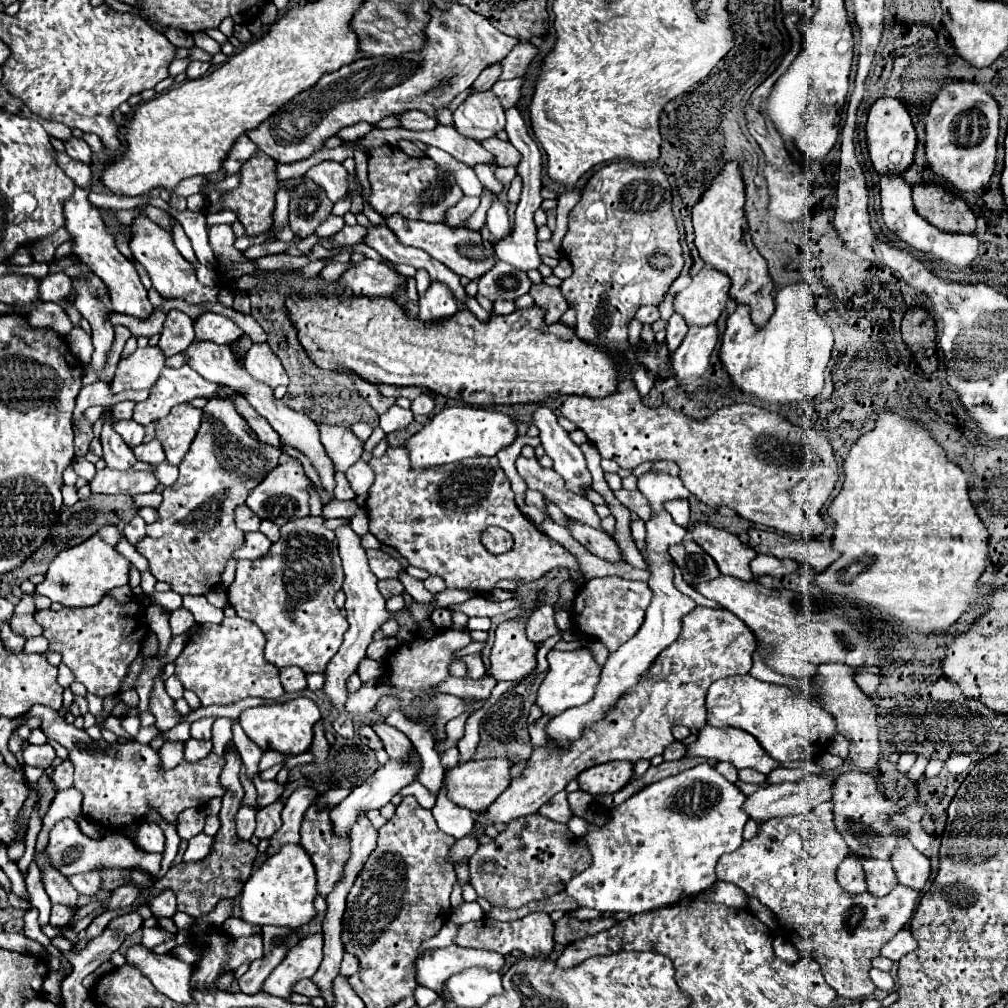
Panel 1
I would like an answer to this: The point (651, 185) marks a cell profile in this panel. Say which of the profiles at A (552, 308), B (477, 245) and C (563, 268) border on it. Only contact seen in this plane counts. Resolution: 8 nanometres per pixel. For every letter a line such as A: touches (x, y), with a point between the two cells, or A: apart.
A: touches (564, 296)
B: apart
C: touches (570, 265)

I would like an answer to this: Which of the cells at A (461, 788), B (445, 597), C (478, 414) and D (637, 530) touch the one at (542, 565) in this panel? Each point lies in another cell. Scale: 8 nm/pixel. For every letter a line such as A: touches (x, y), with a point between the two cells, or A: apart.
A: apart
B: touches (464, 588)
C: touches (441, 465)
D: apart

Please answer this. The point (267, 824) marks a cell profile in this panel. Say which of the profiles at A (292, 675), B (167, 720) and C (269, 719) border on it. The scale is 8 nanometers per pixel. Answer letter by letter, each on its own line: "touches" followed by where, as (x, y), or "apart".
A: apart
B: apart
C: apart

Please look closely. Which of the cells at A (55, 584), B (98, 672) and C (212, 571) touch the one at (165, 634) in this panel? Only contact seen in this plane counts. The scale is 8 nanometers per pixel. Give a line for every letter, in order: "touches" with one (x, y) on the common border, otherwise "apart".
A: apart
B: touches (144, 618)
C: apart

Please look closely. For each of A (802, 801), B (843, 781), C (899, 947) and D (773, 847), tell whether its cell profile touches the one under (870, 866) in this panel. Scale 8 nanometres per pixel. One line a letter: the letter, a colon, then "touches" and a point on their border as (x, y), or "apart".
A: apart
B: touches (875, 858)
C: apart
D: touches (885, 895)

